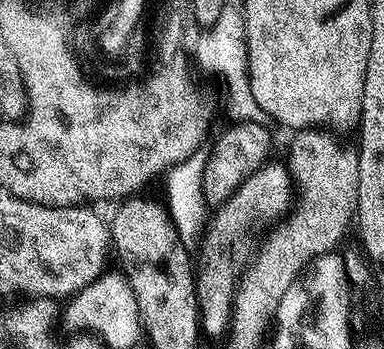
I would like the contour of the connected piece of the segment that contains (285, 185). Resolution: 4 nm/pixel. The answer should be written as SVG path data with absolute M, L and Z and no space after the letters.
M270 161L265 164L264 167L260 167L255 173L251 173L251 177L247 177L247 181L243 181L243 185L239 185L239 189L233 194L229 200L222 207L216 208L212 212L211 218L205 228L205 237L202 240L199 248L199 254L201 254L201 263L199 259L199 266L195 271L195 278L197 281L197 306L199 308L199 319L202 324L207 323L211 327L221 327L221 329L228 328L229 325L229 313L233 310L233 293L237 289L237 281L240 279L242 273L245 271L249 264L249 260L253 258L258 246L259 240L278 222L281 216L286 214L288 207L293 199L293 181L289 178L289 168L284 162L276 163L276 161Z

